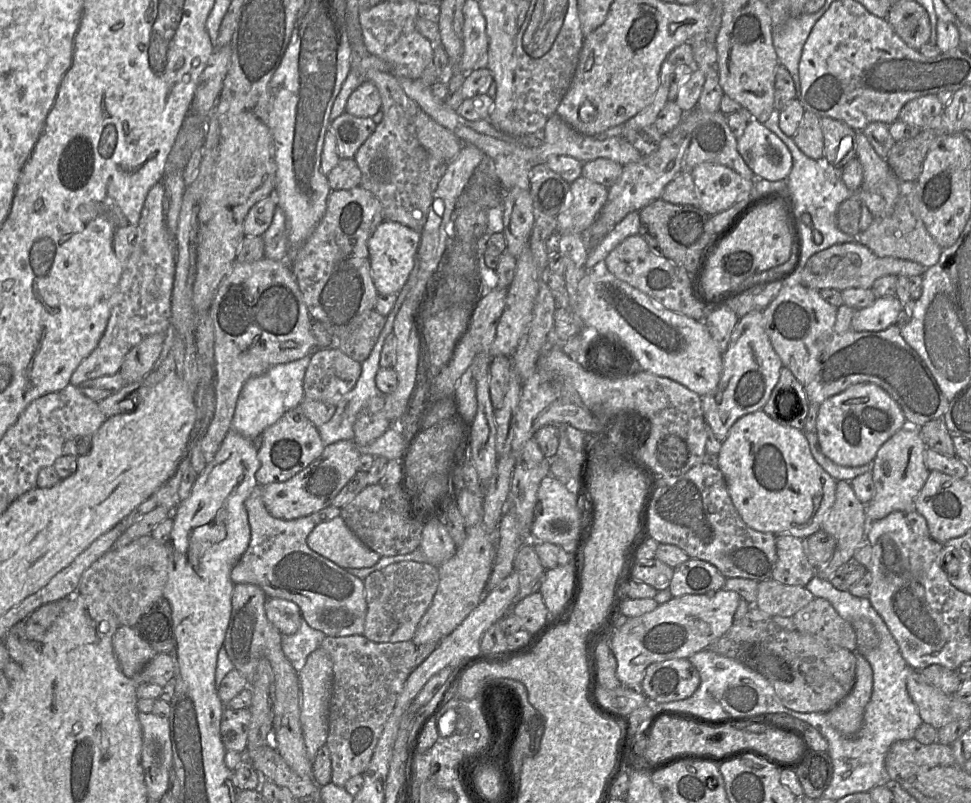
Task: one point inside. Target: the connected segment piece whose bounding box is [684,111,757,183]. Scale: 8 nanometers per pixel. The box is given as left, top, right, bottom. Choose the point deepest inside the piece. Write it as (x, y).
(712, 140)

